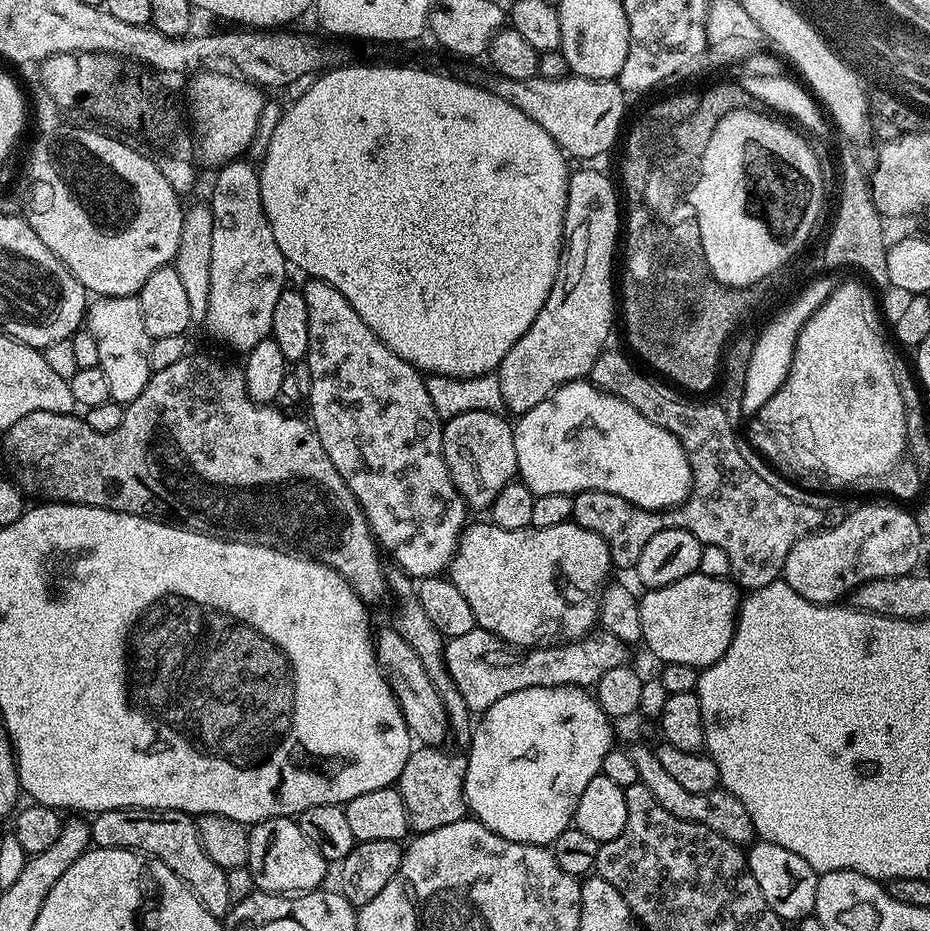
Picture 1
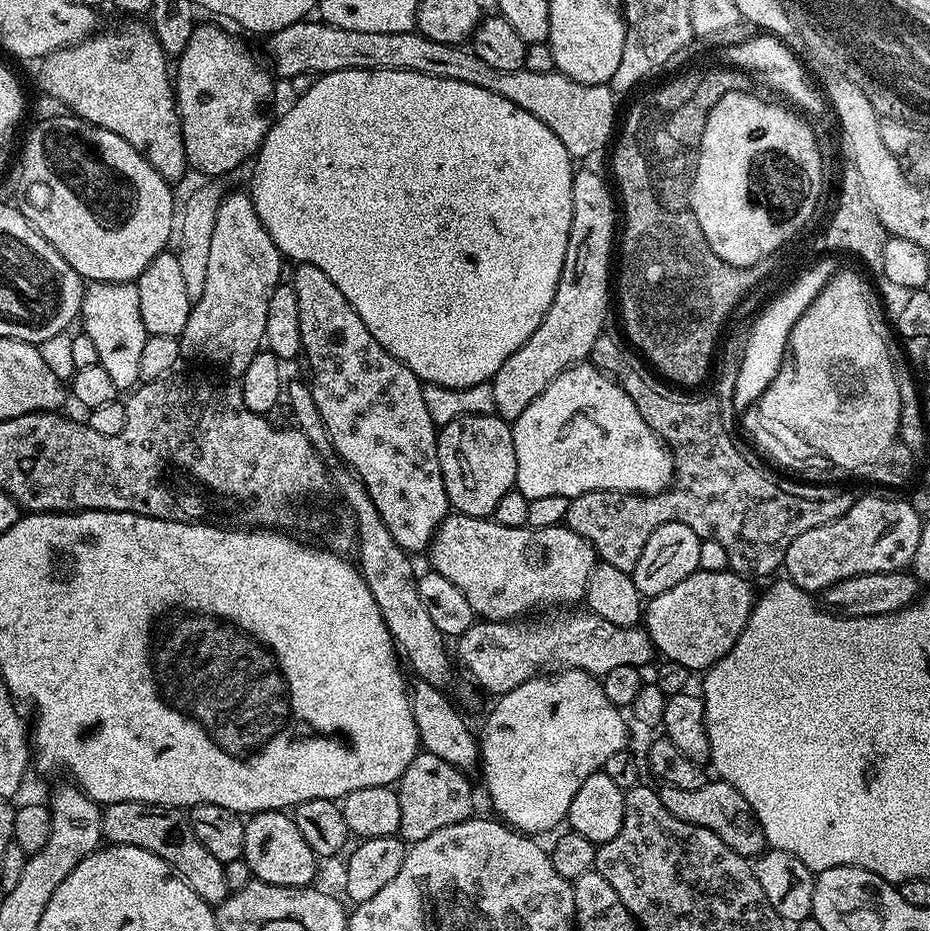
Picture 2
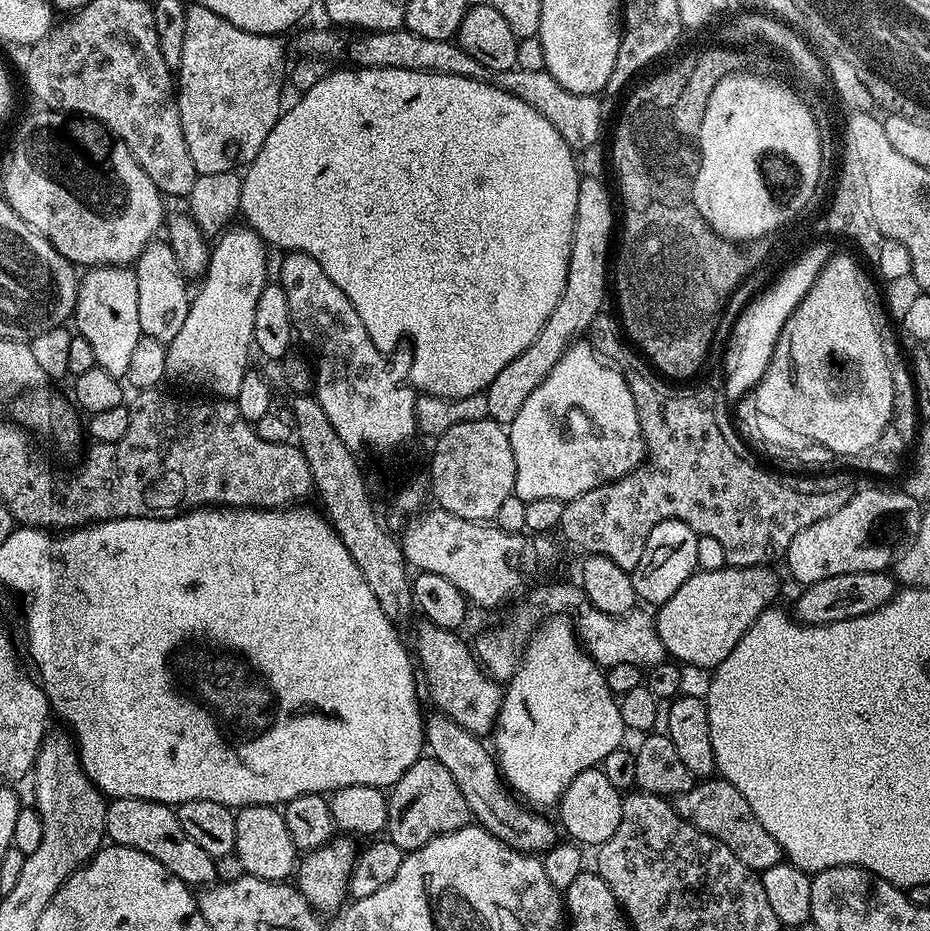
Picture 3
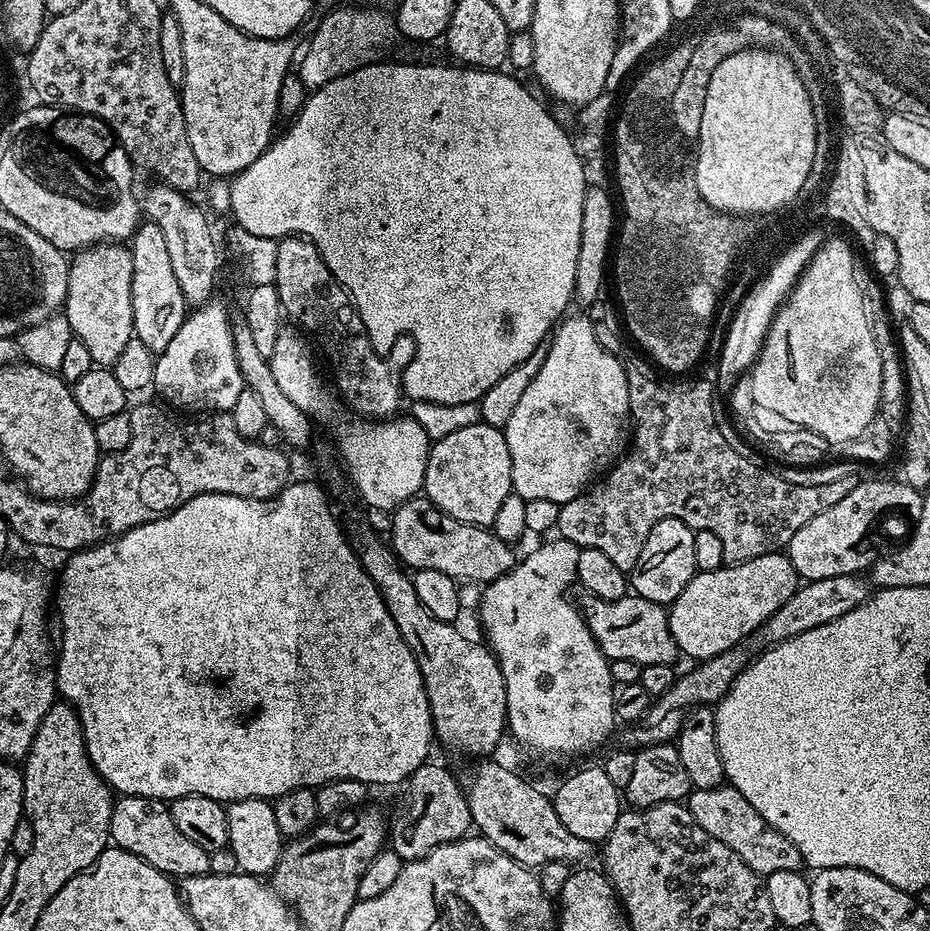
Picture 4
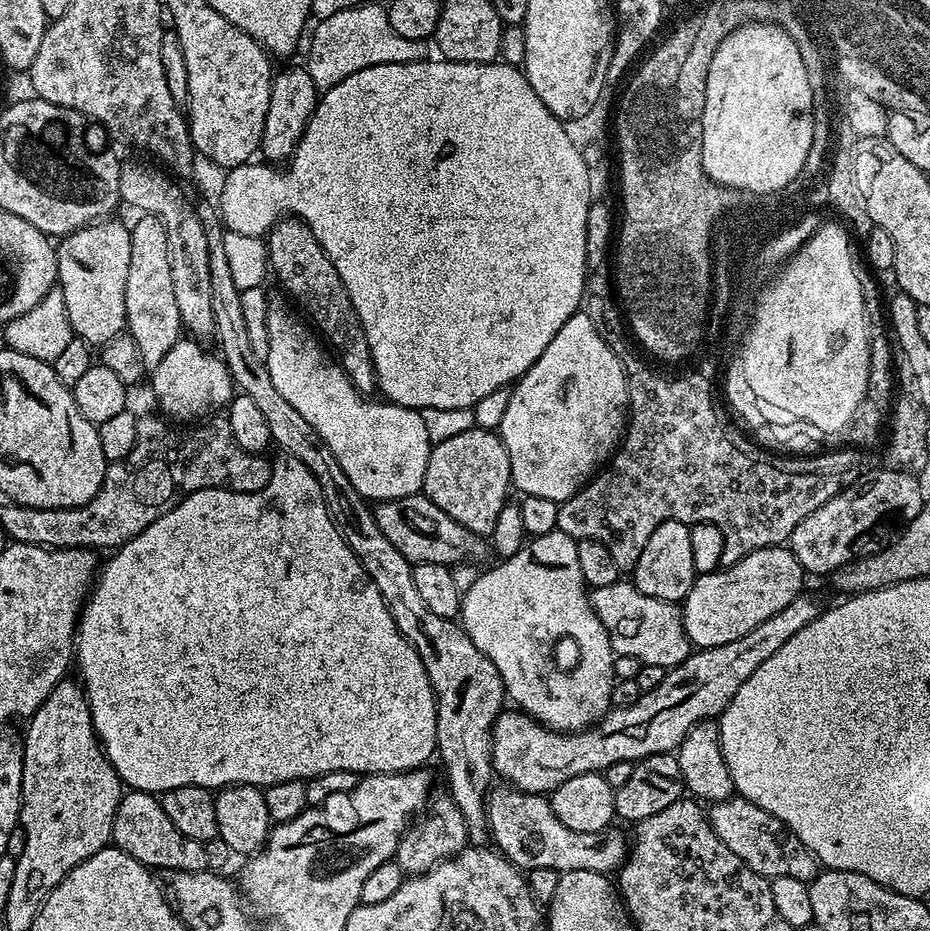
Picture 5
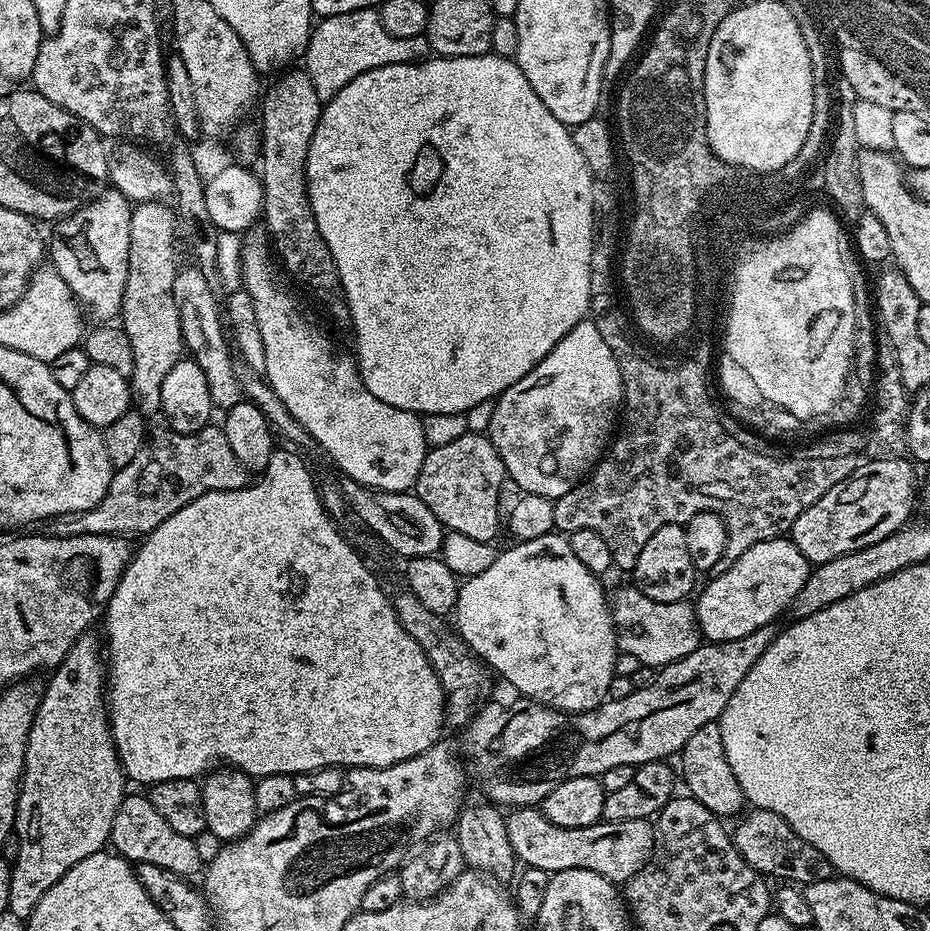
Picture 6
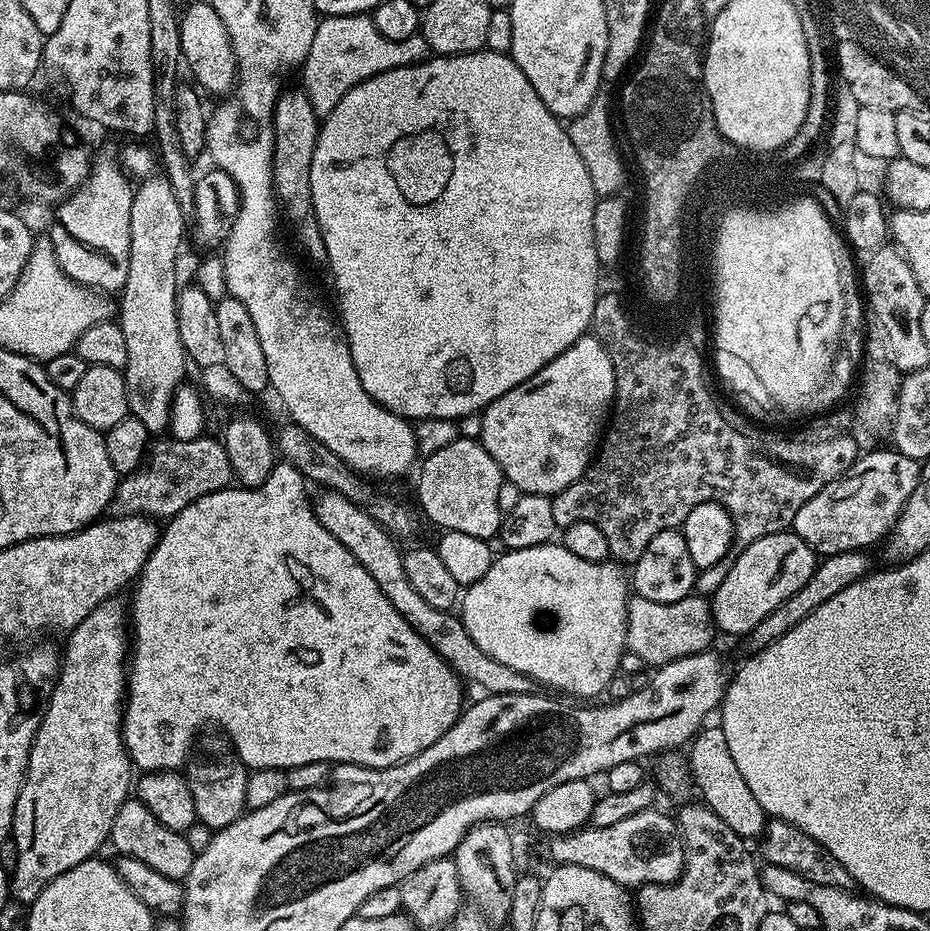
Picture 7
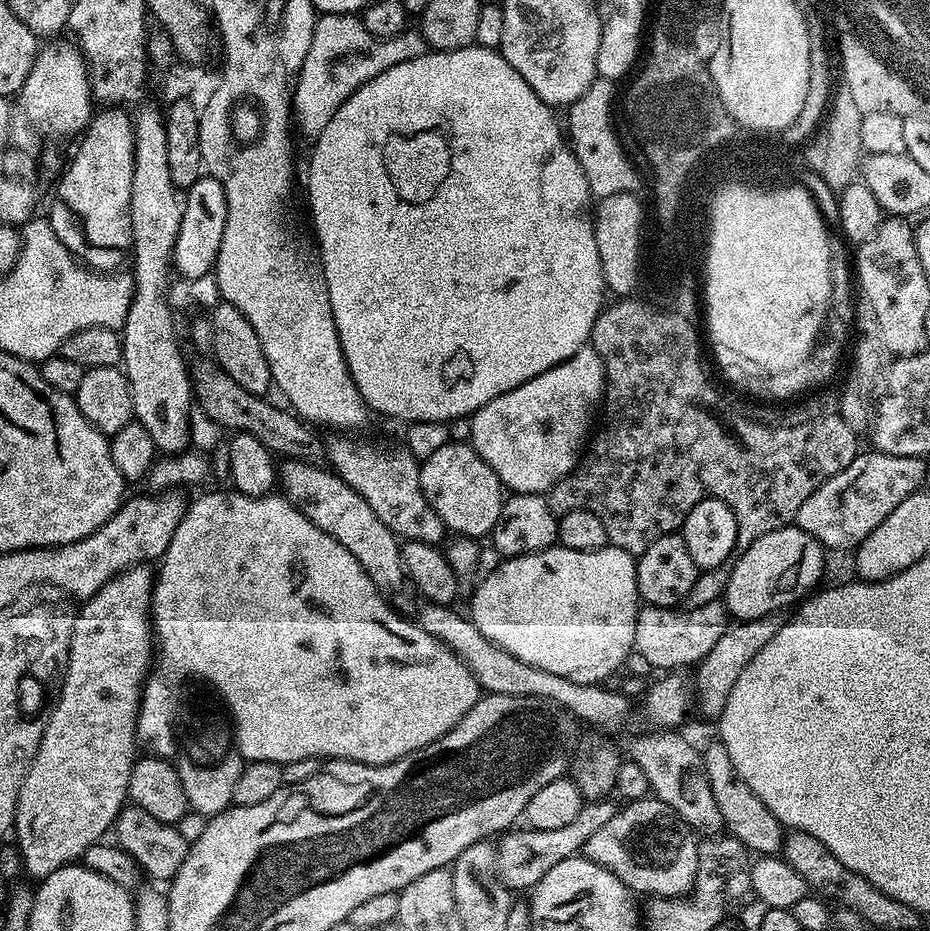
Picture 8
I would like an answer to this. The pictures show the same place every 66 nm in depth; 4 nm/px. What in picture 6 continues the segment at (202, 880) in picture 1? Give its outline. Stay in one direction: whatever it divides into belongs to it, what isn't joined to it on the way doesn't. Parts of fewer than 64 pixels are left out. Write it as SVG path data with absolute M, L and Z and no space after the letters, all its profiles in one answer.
M144 794L125 795L124 801L120 803L114 814L110 844L116 855L124 857L133 865L162 866L162 870L170 870L185 878L192 878L192 875L196 871L197 875L202 868L195 839L186 834L178 834L178 830L173 830L166 822L166 818L162 818L162 814L154 810L154 802L150 802Z

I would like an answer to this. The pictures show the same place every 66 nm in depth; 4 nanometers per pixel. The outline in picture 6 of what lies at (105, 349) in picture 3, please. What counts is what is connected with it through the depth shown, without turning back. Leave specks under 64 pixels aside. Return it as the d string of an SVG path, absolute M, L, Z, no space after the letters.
M105 190L99 200L89 200L77 212L59 221L55 228L60 236L50 240L51 267L63 278L66 286L70 286L87 315L92 315L96 322L112 322L115 316L117 319L121 315L120 307L124 301L128 277L133 207L133 202L122 193Z

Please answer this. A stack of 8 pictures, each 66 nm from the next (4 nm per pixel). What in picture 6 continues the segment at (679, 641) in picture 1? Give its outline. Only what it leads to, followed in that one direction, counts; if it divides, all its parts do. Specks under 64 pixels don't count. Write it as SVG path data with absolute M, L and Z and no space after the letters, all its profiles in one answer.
M790 538L754 542L754 546L750 546L750 550L746 550L734 562L730 570L726 571L726 574L711 577L708 580L709 584L704 589L702 589L703 587L699 589L699 592L701 591L700 597L698 597L698 592L694 600L694 607L701 637L705 641L721 644L722 642L730 642L734 638L746 638L746 634L754 634L754 630L772 624L775 621L775 616L783 608L785 611L791 605L794 594L798 594L798 590L802 590L809 571L808 560L802 554L802 550L798 550L798 546L794 546L794 542Z

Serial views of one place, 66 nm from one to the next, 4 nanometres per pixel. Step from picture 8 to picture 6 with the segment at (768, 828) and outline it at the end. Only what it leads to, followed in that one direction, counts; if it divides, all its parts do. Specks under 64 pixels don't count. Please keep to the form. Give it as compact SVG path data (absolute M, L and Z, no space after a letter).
M719 723L707 724L693 734L690 742L678 753L678 772L687 795L692 796L706 810L710 810L721 818L736 818L745 811L746 801L742 786L738 786L738 778L734 778L734 770L730 770L730 762L726 758L726 746L722 746L722 730Z

